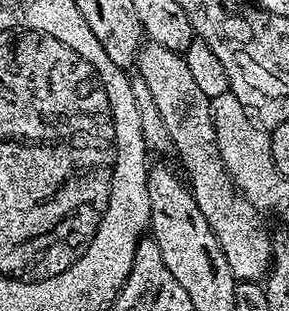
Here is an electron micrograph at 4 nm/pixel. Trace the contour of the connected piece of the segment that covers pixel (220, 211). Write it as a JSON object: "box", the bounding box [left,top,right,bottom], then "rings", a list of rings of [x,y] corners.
{"box":[136,40,273,281],"rings":[[[142,40],[137,48],[136,69],[136,76],[147,83],[147,91],[151,91],[164,136],[173,144],[183,173],[185,168],[184,176],[195,203],[199,203],[199,211],[203,211],[207,227],[215,231],[215,239],[219,239],[219,247],[223,247],[223,255],[233,276],[238,281],[261,281],[273,264],[271,229],[265,226],[266,218],[262,213],[247,203],[225,169],[217,151],[211,99],[203,95],[203,90],[195,84],[184,56],[167,51],[167,47],[159,47],[159,43]]]}

